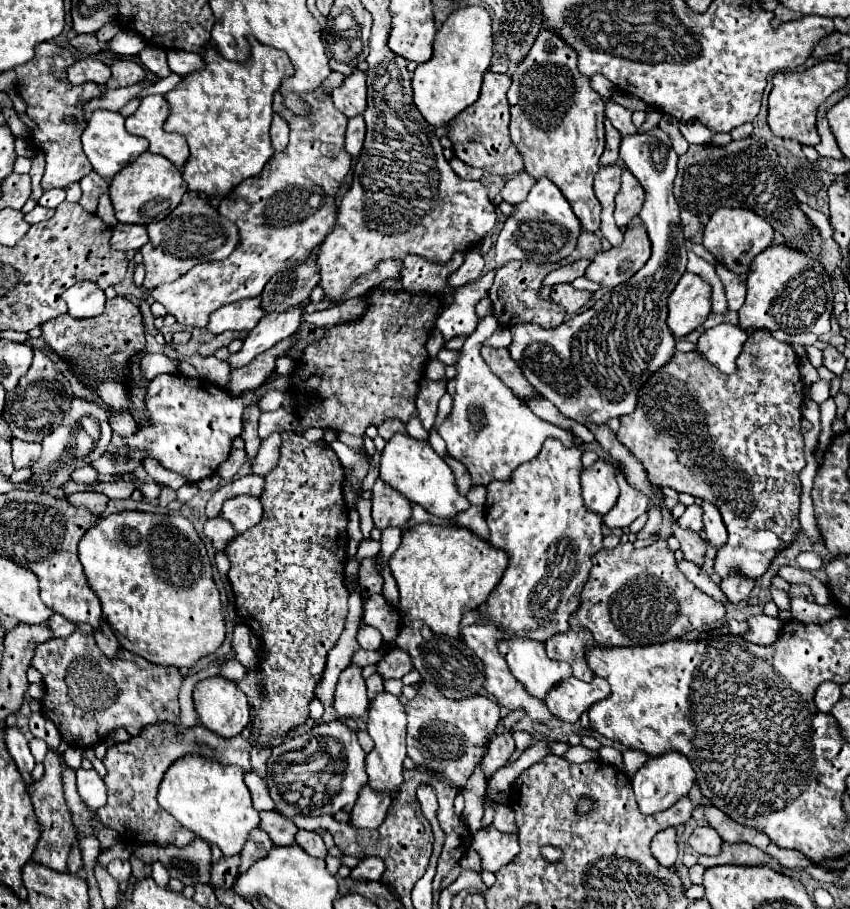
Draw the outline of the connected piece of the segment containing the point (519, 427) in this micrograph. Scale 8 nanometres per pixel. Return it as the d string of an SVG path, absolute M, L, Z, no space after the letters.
M487 315L479 321L477 331L465 341L461 357L455 365L457 377L447 385L447 393L453 397L453 411L437 429L437 433L447 443L449 455L467 467L473 487L487 487L493 479L509 481L513 471L521 463L533 459L541 451L543 441L549 437L561 439L567 447L573 447L571 431L565 431L553 423L539 419L525 401L521 401L509 387L501 383L497 375L491 373L491 369L483 361L479 347L483 347L483 341L489 339L497 327L499 325L495 317Z

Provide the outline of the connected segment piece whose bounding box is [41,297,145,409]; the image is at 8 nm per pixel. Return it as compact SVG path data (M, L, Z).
M115 297L107 301L103 315L93 319L73 319L71 315L61 315L47 321L43 327L43 339L53 347L63 359L71 363L73 373L79 381L97 391L97 395L113 409L129 409L129 389L125 385L129 377L129 357L145 347L143 335L143 315L139 307L129 303L125 297Z

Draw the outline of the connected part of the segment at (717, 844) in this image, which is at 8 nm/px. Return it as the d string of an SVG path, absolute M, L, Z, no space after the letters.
M701 825L693 831L693 835L689 837L689 845L701 853L701 855L719 855L721 853L721 837L717 835L717 831L713 831L713 827L709 825Z

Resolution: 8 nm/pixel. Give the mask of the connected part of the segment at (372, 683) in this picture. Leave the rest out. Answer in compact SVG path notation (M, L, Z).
M377 673L367 679L367 697L369 699L375 699L375 695L379 695L381 691L384 691L384 681Z

